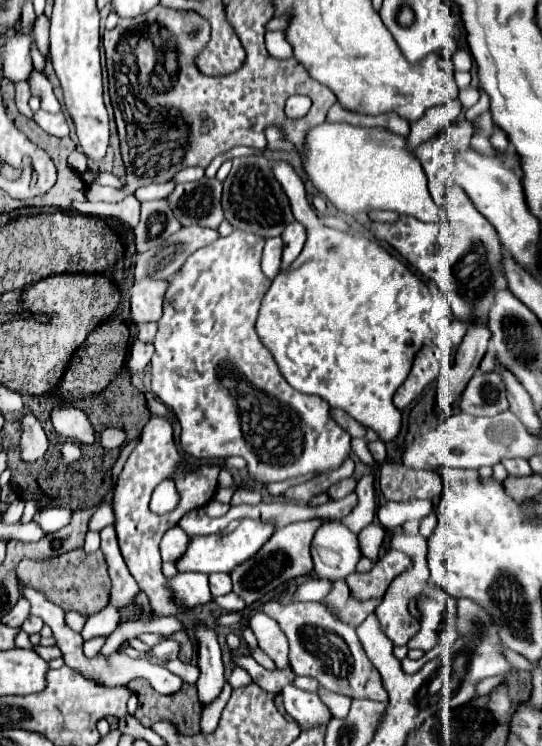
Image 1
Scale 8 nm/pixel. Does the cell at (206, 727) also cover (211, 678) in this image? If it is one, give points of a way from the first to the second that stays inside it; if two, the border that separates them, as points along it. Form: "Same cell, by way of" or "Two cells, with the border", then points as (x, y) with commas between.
Two cells, with the border (204, 709), (220, 696), (227, 681)

